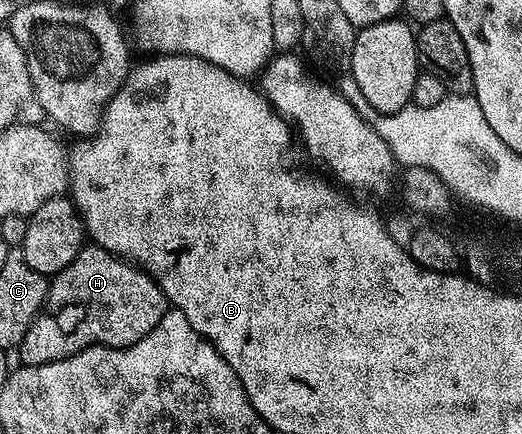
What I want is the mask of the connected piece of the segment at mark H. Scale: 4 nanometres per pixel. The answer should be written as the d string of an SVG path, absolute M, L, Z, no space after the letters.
M86 245L67 269L52 276L45 306L21 342L21 362L38 367L88 347L130 347L159 325L166 310L164 293L146 271L102 247Z

